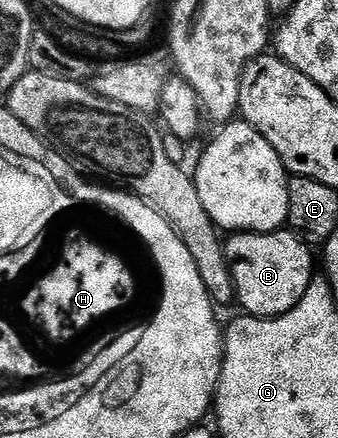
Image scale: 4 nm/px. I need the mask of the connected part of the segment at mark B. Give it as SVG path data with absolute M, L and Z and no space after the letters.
M288 228L278 229L276 233L235 233L224 242L225 254L229 270L233 276L233 291L236 304L242 305L244 312L250 317L278 317L307 295L307 287L311 287L315 270L313 270L313 253L310 242Z

